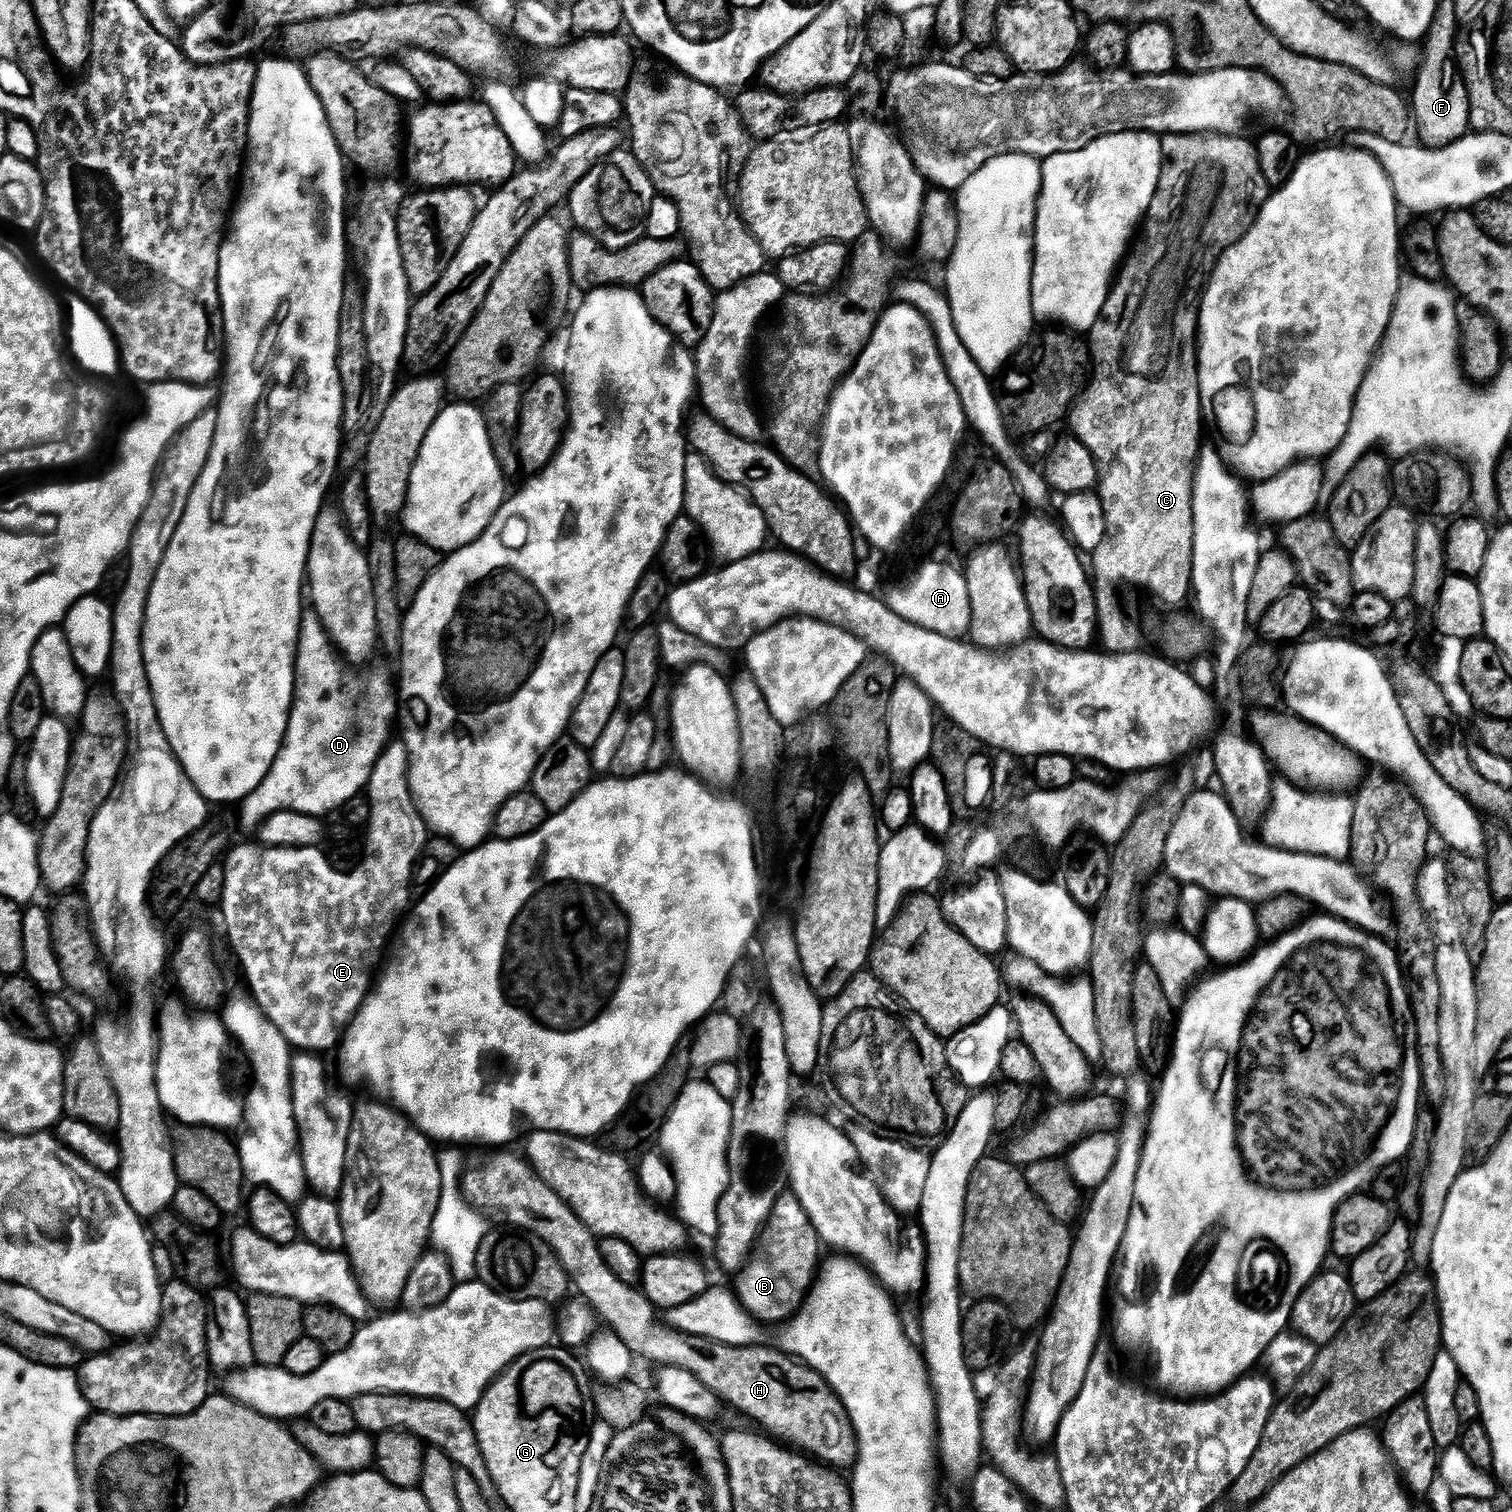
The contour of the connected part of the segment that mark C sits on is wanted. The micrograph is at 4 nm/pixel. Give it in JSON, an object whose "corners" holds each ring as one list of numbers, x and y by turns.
{"corners":[[1174,132,1161,139,1164,165,1158,178,1158,190,1150,202,1147,216,1142,221,1142,235,1131,245,1126,259,1115,277,1112,291,1106,298,1106,306,1102,306,1102,314,1098,318,1098,322,1094,322,1091,332,1086,336,1088,348,1092,351,1092,377,1088,380,1088,389,1084,393,1079,393,1078,399,1071,409,1072,430,1070,432,1073,437,1080,440,1082,446,1086,446,1086,450,1095,460,1099,476,1098,495,1102,502,1104,521,1108,527,1106,543,1111,548,1122,548,1122,552,1126,548,1132,548,1132,556,1136,554,1138,564,1144,562,1142,560,1144,556,1148,556,1146,562,1156,564,1158,560,1152,556,1158,556,1158,554,1152,554,1152,552,1188,552,1188,544,1194,544,1192,503,1194,502,1197,461,1202,453,1200,435,1203,434,1204,427,1206,427,1204,407,1200,404,1200,383,1196,378,1200,297,1204,295,1208,278,1216,269,1220,255,1226,250,1230,250,1230,246,1237,244,1252,229,1270,195,1268,183,1262,174,1262,166,1258,162,1255,143,1239,144,1240,142,1235,136,1219,136,1216,132]]}

